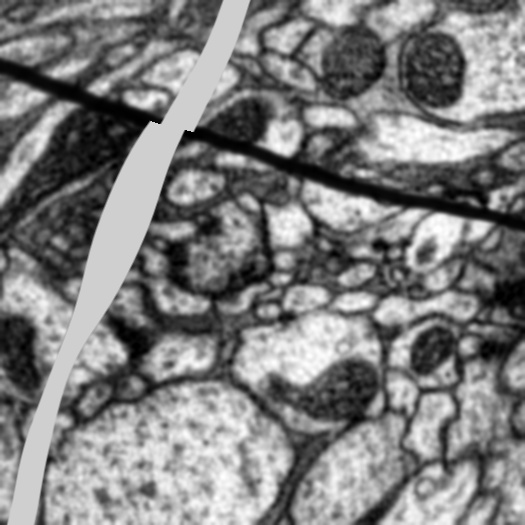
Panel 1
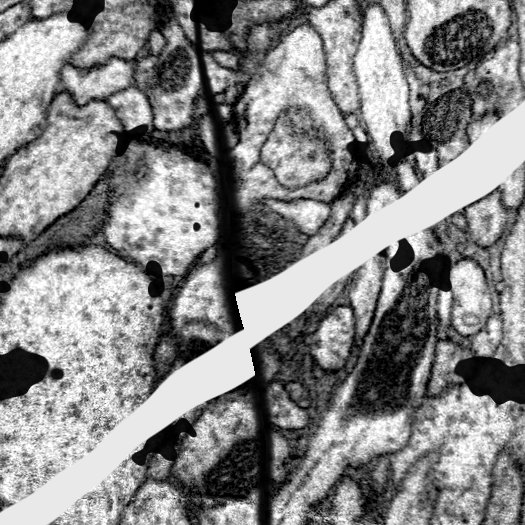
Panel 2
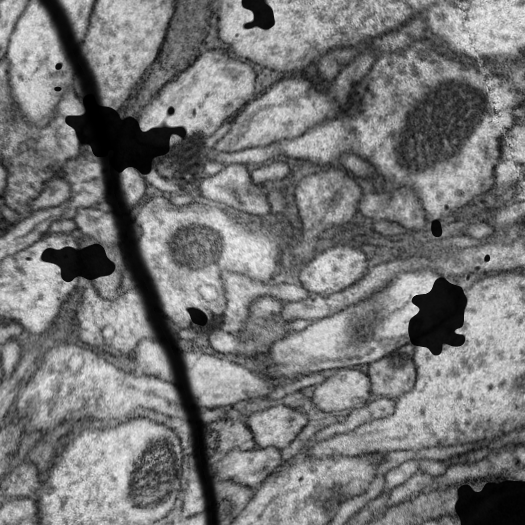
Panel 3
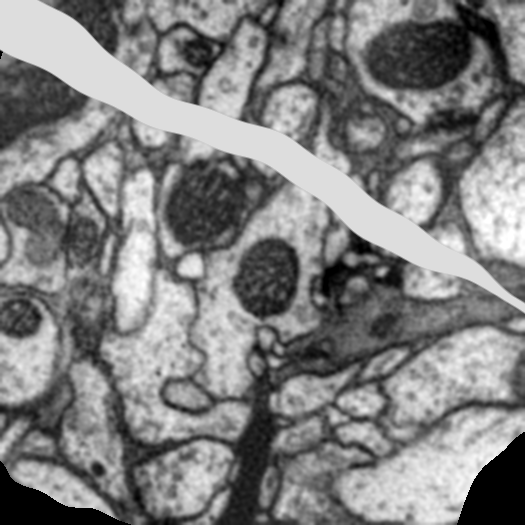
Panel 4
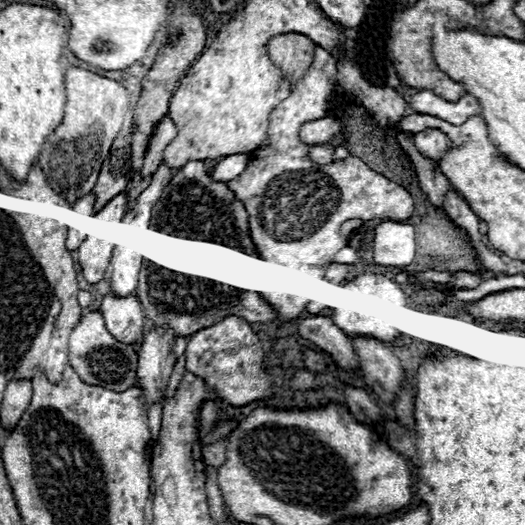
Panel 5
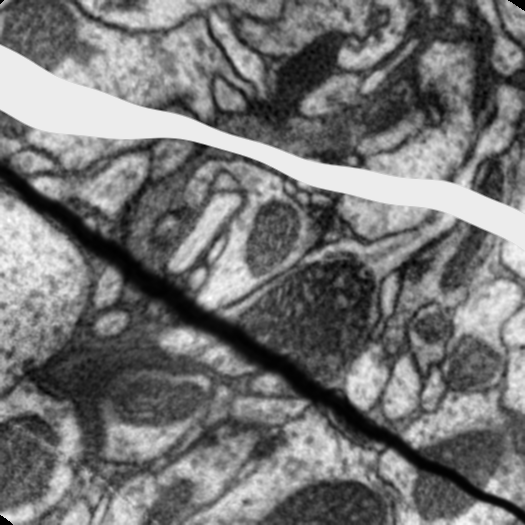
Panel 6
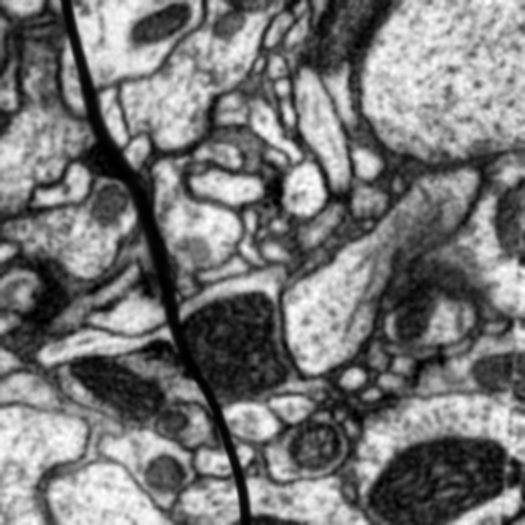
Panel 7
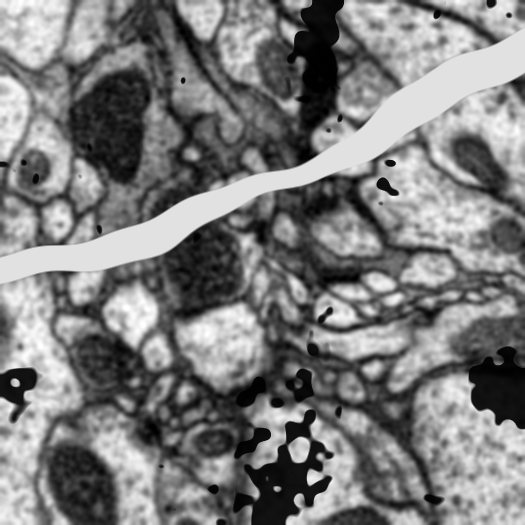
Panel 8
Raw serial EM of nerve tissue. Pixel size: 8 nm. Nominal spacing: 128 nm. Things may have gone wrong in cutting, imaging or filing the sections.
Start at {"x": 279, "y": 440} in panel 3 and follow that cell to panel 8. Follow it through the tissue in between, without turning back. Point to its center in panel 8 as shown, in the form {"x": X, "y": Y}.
{"x": 86, "y": 282}

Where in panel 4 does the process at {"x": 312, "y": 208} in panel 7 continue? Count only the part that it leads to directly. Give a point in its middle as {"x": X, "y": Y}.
{"x": 413, "y": 197}

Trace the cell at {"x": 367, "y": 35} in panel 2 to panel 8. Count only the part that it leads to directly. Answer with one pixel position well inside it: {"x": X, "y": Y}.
{"x": 133, "y": 312}

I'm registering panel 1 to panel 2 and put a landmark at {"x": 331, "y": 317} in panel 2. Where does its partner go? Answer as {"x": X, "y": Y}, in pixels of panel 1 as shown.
{"x": 215, "y": 194}

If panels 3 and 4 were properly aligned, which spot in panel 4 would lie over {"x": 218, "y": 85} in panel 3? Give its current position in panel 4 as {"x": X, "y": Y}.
{"x": 431, "y": 276}

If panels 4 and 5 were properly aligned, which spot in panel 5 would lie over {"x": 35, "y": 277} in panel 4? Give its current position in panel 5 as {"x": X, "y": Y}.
{"x": 102, "y": 88}

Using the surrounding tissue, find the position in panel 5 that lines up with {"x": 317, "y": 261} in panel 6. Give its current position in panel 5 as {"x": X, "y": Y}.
{"x": 228, "y": 196}

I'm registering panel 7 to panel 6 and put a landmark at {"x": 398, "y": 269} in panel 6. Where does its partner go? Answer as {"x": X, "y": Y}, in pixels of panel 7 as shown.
{"x": 167, "y": 359}

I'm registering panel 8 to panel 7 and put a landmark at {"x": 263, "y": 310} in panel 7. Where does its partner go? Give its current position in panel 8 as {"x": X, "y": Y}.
{"x": 240, "y": 295}

